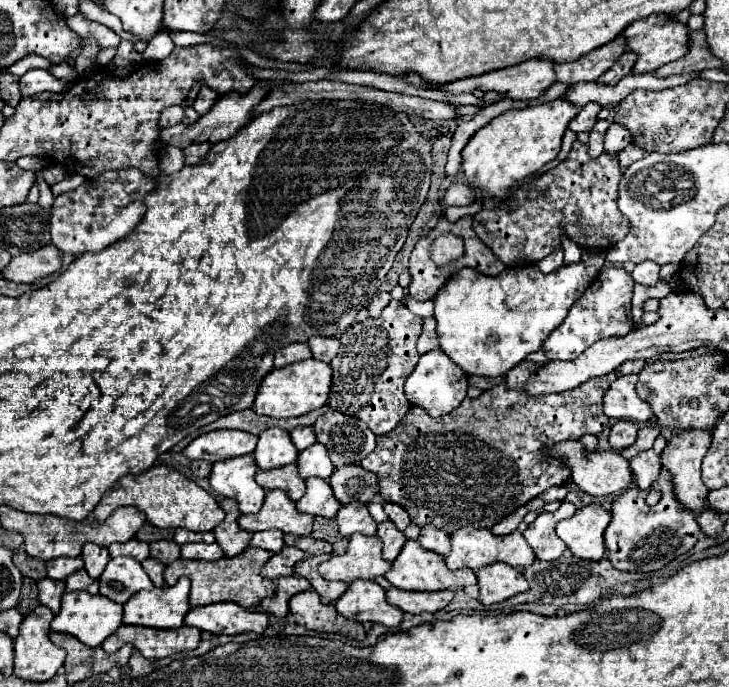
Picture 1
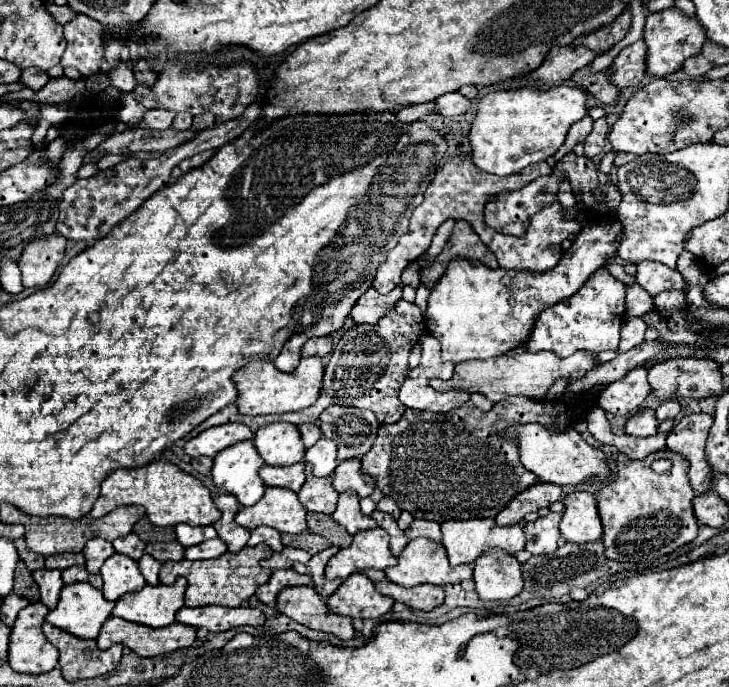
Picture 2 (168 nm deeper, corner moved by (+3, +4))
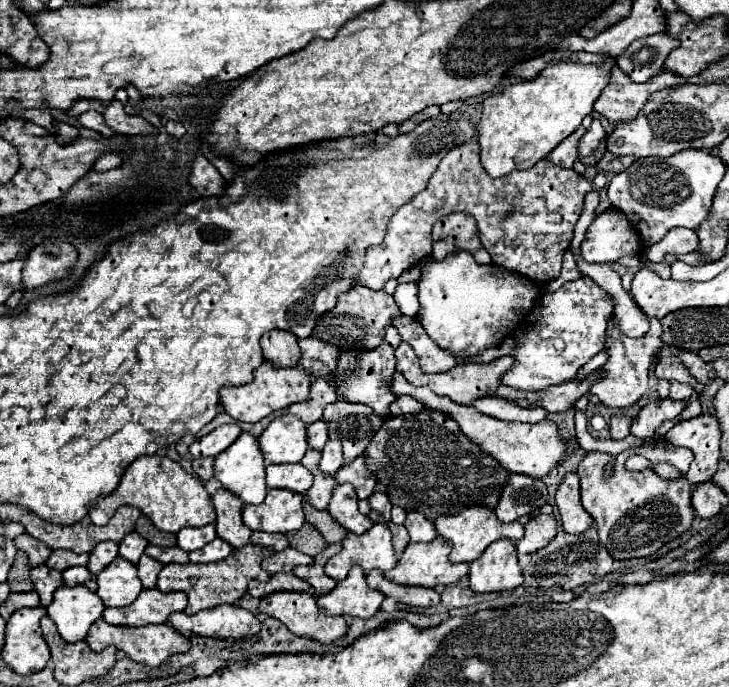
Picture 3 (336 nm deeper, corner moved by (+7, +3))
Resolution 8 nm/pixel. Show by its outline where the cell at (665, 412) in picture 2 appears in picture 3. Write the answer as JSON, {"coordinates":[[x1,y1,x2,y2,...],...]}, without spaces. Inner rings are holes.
{"coordinates":[[671,381,671,393,669,397,673,399,689,399,693,397,693,387,691,385,683,385,683,383,677,383,677,381]]}

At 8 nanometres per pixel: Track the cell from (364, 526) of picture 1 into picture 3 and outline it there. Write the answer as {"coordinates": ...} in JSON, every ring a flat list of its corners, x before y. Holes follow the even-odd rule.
{"coordinates":[[337,485,333,497,327,505,327,511,333,515,337,523,341,523,351,533,365,533,373,527,367,515,361,515,357,509,357,495,351,485]]}

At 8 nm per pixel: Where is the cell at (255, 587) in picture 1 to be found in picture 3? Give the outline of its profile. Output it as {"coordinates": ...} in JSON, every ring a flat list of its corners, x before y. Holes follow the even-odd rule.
{"coordinates":[[249,543,245,547,235,549,227,559,223,559,219,563,209,563,209,565,169,563,159,573,157,589,163,591,163,593,171,593,171,591,187,593,187,597,189,597,189,605,185,609,187,615,195,615,195,613,199,613,203,609,213,609,213,607,223,605,223,603,233,605,245,595,249,581,259,577,259,573,263,571,261,569,261,561,265,557,269,557,271,553,273,553,271,547,261,547,261,545]]}

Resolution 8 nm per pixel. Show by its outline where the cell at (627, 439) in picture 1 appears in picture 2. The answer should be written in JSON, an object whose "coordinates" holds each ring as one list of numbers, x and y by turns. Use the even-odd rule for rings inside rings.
{"coordinates":[[649,408,633,414,625,424,625,434,629,436,653,436,655,432,657,432,655,410,649,410]]}

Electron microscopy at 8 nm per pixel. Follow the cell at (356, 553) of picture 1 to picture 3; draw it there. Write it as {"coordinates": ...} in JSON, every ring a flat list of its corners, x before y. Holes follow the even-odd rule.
{"coordinates":[[383,523,373,525,363,535,347,533,347,537,343,539,341,553,327,561,325,573,331,579,341,581,347,577,353,565,359,565,365,571,371,571,371,569,389,571,397,565,397,555,393,551,391,531,387,525]]}

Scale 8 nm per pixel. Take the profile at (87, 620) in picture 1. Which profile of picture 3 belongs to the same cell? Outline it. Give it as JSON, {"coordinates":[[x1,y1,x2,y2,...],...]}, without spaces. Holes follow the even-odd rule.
{"coordinates":[[61,585,47,607,47,615,55,621,59,635,67,643,77,643,85,639,91,623,103,615,103,609,105,605,97,593,85,587]]}

